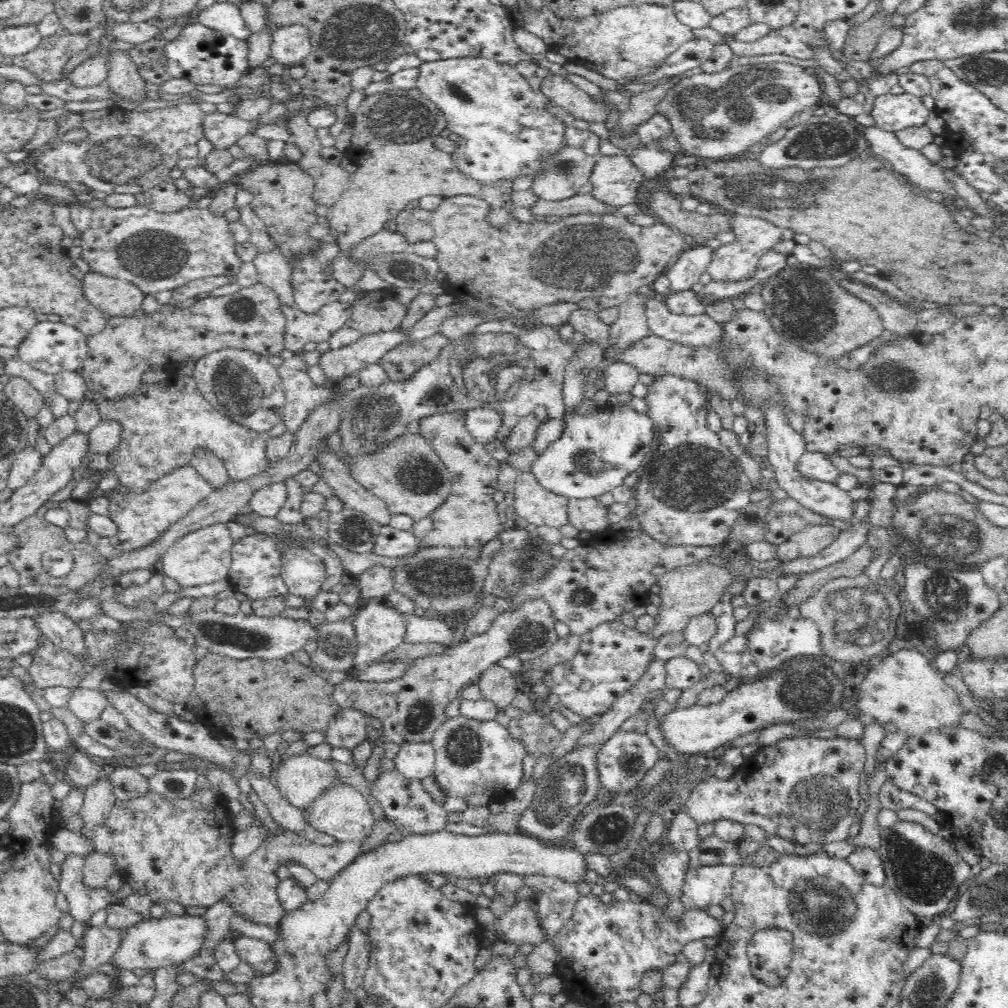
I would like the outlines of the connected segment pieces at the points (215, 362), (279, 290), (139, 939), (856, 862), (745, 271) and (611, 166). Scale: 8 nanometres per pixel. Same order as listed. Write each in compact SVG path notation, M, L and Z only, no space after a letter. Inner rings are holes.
M224 348L200 357L192 376L198 390L216 410L252 432L266 435L274 426L283 422L282 408L286 404L286 393L279 372L267 356L238 348Z
M278 248L268 253L258 253L253 264L257 268L257 282L271 288L283 306L295 307L291 283L292 267Z
M167 914L163 917L144 918L136 924L130 925L121 934L120 946L111 956L120 969L146 969L154 970L158 967L176 965L190 960L196 953L200 953L202 935L205 933L205 920L202 916Z
M856 847L846 858L854 870L874 886L885 884L885 874L879 852L870 847Z
M738 215L728 216L733 223L733 232L736 241L732 244L722 245L715 250L710 266L707 271L713 282L740 282L748 280L756 274L758 261L766 255L783 236L783 229L772 225L771 222L755 217L742 217Z
M599 155L592 172L591 196L602 205L616 208L634 203L644 177L632 165L629 155Z

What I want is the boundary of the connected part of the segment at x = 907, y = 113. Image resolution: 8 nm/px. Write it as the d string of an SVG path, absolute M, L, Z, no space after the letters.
M890 92L876 95L870 110L876 127L894 133L909 126L926 124L927 114L922 98L906 92L897 95Z

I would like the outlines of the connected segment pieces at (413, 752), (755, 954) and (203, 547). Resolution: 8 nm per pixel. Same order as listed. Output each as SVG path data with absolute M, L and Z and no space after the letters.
M431 742L404 745L393 761L395 768L405 777L418 780L432 777L435 770L435 748Z
M784 927L759 930L747 945L752 974L766 985L778 984L787 975L793 954L793 933Z
M226 523L206 525L186 533L174 544L167 548L161 556L158 571L174 580L177 580L182 587L202 586L210 582L216 582L228 578L229 568L232 564L232 534Z

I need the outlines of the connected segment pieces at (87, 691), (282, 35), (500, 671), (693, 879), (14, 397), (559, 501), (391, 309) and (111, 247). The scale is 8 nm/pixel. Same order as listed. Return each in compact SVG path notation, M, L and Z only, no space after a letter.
M76 688L69 701L69 708L83 722L92 722L102 716L102 710L108 706L104 694L92 688Z
M302 24L278 27L271 32L269 56L278 64L300 66L310 49L309 32Z
M496 663L490 666L479 678L478 687L481 690L482 698L492 700L499 711L511 706L518 691L516 678L512 676L512 671L506 670L504 666Z
M735 866L689 867L681 886L681 901L686 909L705 909L731 894Z
M11 376L3 382L3 394L19 409L24 411L27 418L34 418L42 404L42 393L24 376Z
M518 471L514 488L511 499L517 516L522 516L536 526L560 528L568 524L569 498L546 490L531 471Z
M363 291L351 304L352 316L347 322L347 327L354 328L362 334L388 332L401 327L407 315L407 308L395 297L369 304L366 296L372 294Z
M193 204L181 212L172 213L155 212L148 206L102 206L92 212L90 226L81 235L80 247L84 261L88 262L92 271L132 281L142 289L142 292L154 295L163 290L174 290L191 280L205 276L236 277L243 263L236 254L237 241L230 233L228 224L226 217L216 218L210 214L209 208L201 209Z

